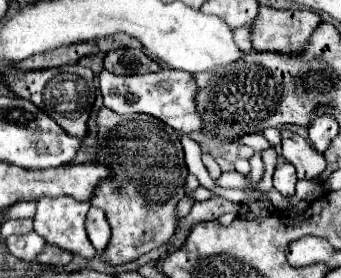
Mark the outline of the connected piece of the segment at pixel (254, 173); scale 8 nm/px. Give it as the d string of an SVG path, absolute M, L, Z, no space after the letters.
M256 152L256 154L250 158L250 166L252 166L252 170L250 170L252 184L254 184L254 186L258 186L258 182L260 182L260 178L262 178L262 174L264 174L264 164L262 164L262 160L260 160L260 152Z

